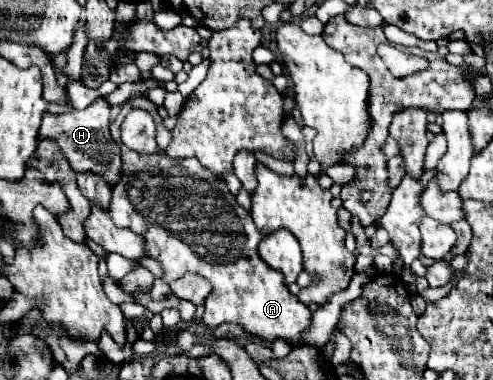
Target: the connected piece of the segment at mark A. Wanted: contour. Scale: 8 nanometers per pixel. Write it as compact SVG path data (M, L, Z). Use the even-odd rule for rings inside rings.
M139 96L127 100L117 120L110 123L111 136L123 154L123 174L127 174L113 188L111 218L115 224L145 236L147 254L161 262L161 278L167 284L181 278L185 272L197 272L211 282L213 290L204 301L203 322L207 328L215 330L219 324L231 322L265 342L281 338L291 346L309 346L303 344L303 332L311 326L309 308L301 306L301 302L289 294L281 272L267 268L267 264L259 260L257 244L263 240L263 232L255 228L251 216L235 202L225 182L215 178L203 184L147 184L151 176L163 176L177 166L193 172L191 178L197 180L211 174L197 160L193 164L191 158L171 160L165 154L139 154L129 150L121 141L120 127L127 112L135 106L143 106L153 118L159 116L157 106L149 98ZM161 222L167 222L167 226Z

